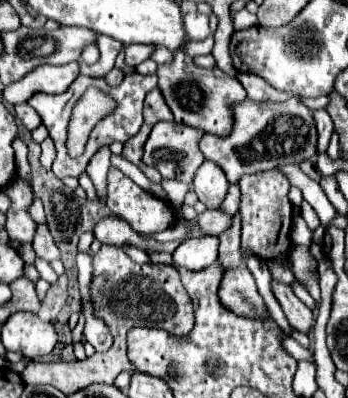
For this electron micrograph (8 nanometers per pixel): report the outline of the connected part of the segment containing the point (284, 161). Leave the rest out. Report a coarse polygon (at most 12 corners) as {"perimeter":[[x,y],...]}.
{"perimeter":[[297,97],[233,105],[229,137],[205,159],[243,175],[317,159],[317,127]]}

